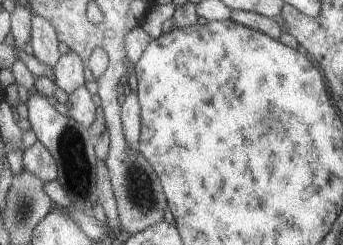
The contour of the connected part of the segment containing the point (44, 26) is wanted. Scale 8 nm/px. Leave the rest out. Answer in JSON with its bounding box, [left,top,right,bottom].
[32,16,61,70]

